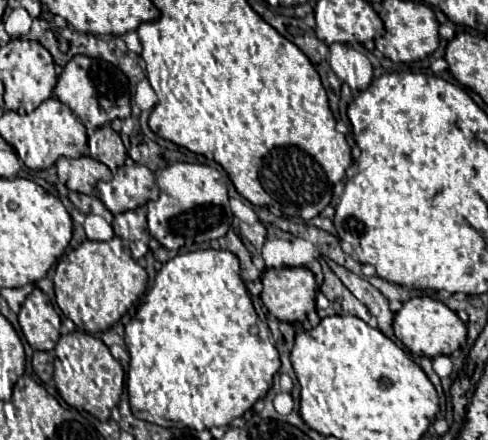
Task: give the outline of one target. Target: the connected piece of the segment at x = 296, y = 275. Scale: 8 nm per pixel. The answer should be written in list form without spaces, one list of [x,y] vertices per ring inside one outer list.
[[[269,268],[263,272],[261,282],[261,300],[277,320],[301,322],[315,310],[317,282],[309,268]]]

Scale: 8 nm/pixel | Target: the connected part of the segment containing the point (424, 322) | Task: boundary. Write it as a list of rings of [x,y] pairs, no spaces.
[[[417,296],[403,304],[403,308],[395,314],[395,336],[403,342],[403,346],[413,356],[441,356],[441,354],[453,354],[461,344],[467,340],[467,326],[465,322],[443,302],[429,298],[429,296]]]

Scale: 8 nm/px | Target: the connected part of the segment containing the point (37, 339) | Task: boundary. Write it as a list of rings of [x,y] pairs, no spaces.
[[[35,286],[19,312],[19,326],[33,350],[53,350],[59,340],[61,318],[49,298]]]

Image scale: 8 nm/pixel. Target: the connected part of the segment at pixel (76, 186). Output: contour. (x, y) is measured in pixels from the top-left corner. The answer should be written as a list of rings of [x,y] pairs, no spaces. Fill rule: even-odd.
[[[59,158],[57,160],[57,176],[59,180],[75,192],[91,194],[99,180],[111,180],[111,170],[95,158]]]

